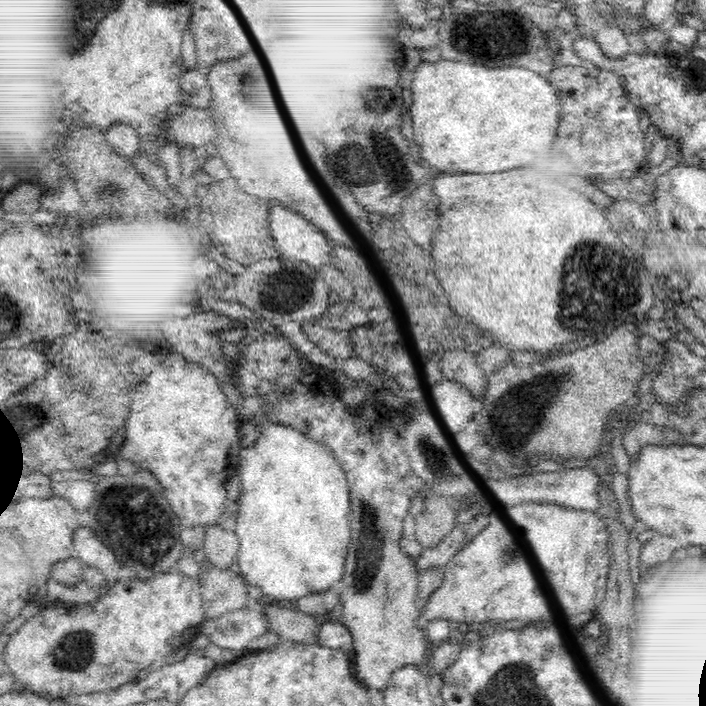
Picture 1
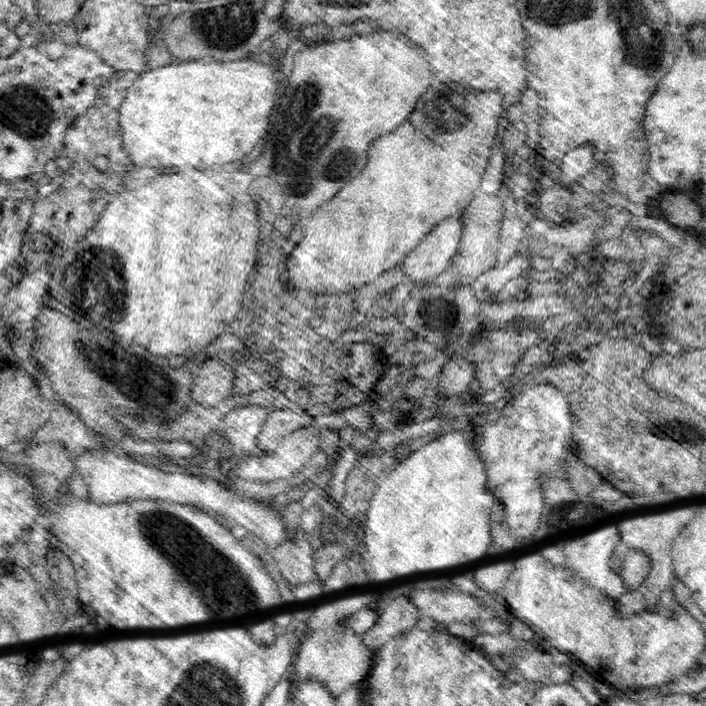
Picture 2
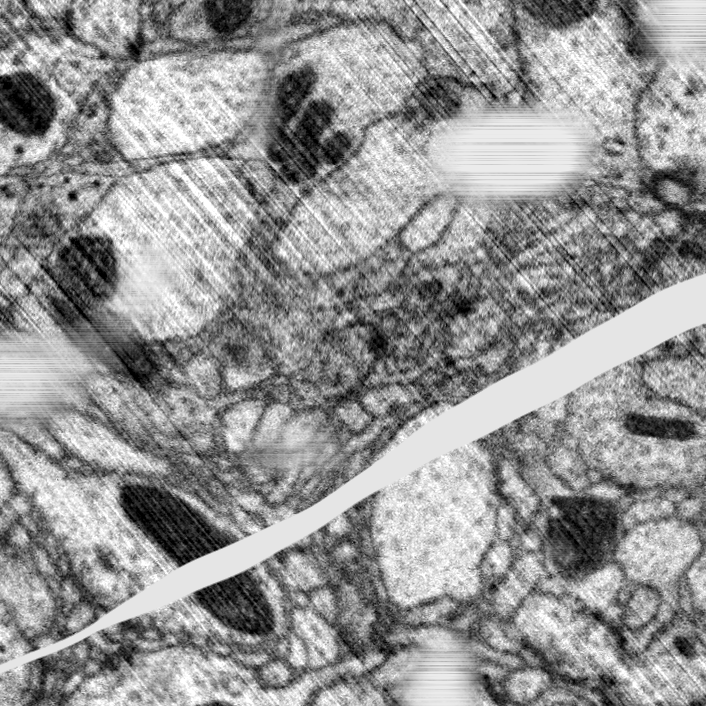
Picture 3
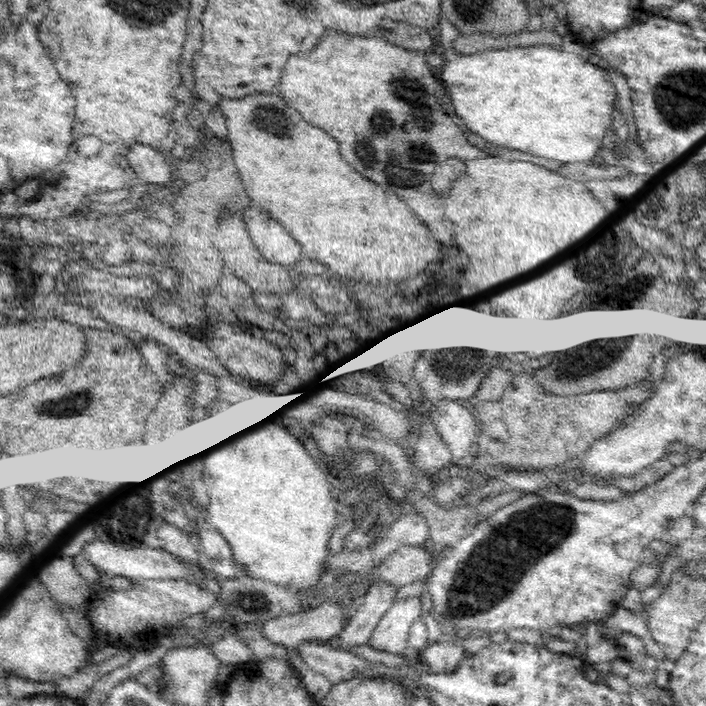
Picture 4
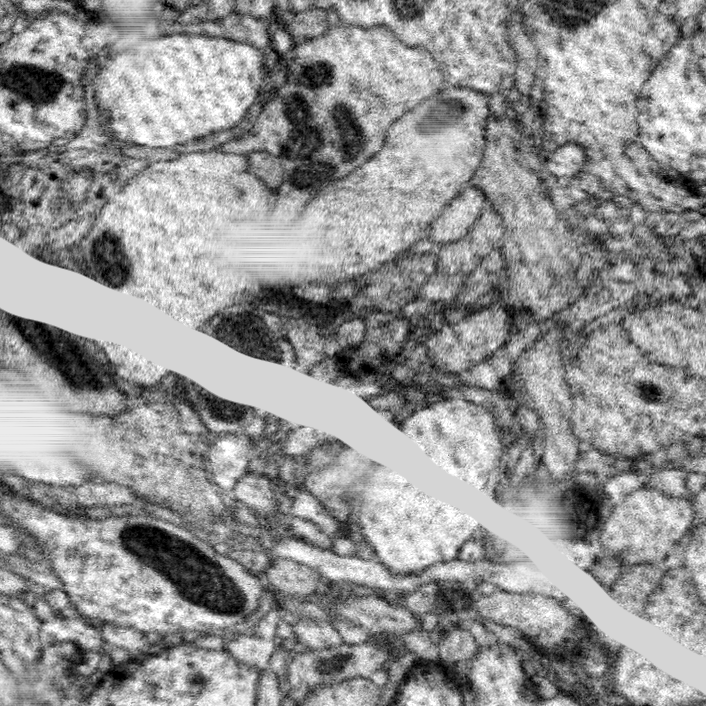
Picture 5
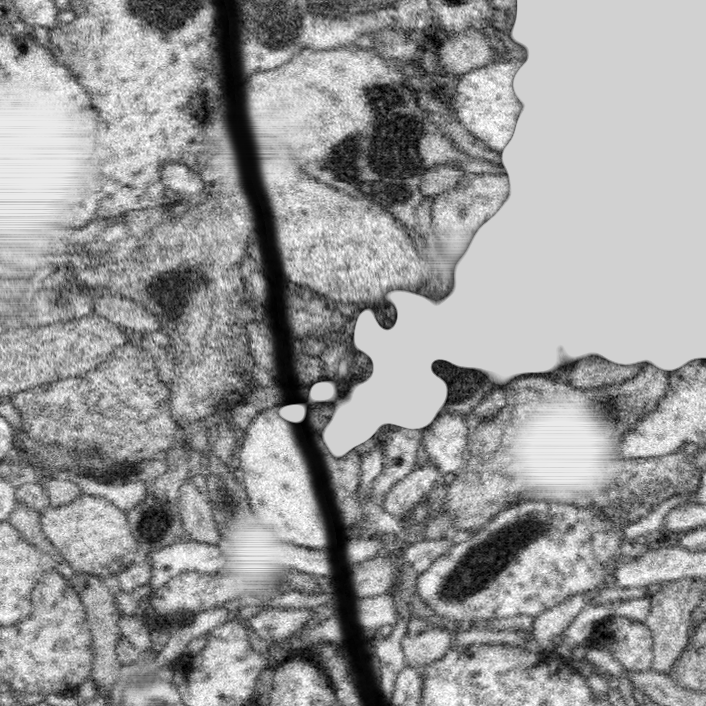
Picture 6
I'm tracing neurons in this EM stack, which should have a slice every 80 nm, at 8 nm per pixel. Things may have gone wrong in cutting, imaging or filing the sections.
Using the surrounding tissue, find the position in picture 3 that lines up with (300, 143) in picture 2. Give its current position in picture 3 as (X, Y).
(293, 128)

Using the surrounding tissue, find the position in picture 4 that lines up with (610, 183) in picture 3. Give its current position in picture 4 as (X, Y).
(91, 185)

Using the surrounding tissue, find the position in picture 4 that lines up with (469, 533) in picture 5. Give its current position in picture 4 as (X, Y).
(223, 527)

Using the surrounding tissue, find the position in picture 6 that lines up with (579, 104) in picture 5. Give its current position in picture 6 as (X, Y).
(158, 111)

